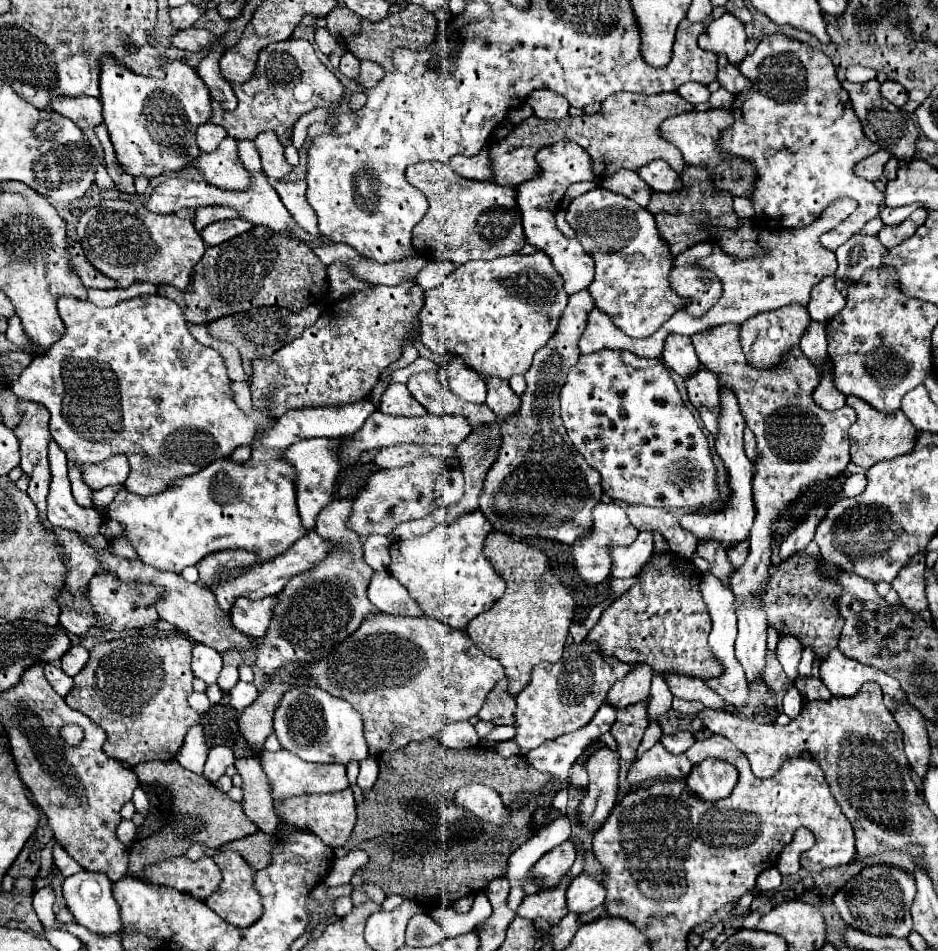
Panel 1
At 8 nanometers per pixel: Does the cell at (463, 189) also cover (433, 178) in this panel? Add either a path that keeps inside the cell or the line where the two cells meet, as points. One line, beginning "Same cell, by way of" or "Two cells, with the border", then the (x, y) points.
Same cell, by way of (455, 179)

